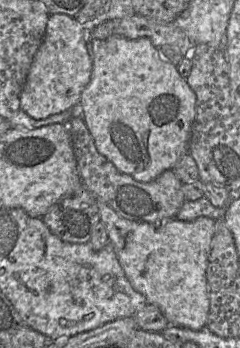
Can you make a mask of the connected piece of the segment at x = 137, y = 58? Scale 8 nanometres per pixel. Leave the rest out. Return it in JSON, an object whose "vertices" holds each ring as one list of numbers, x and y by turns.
{"vertices":[[112,35,103,40,93,40,91,78,81,93,79,106,81,109,81,117,87,125,98,152,112,162,121,173,130,175,136,181,153,181,165,170,173,170,179,160,185,154,189,153,189,140,196,114,196,94,187,84,186,79,180,76,177,67,161,56,159,48,154,46,149,38,141,37,132,40,125,37]]}

